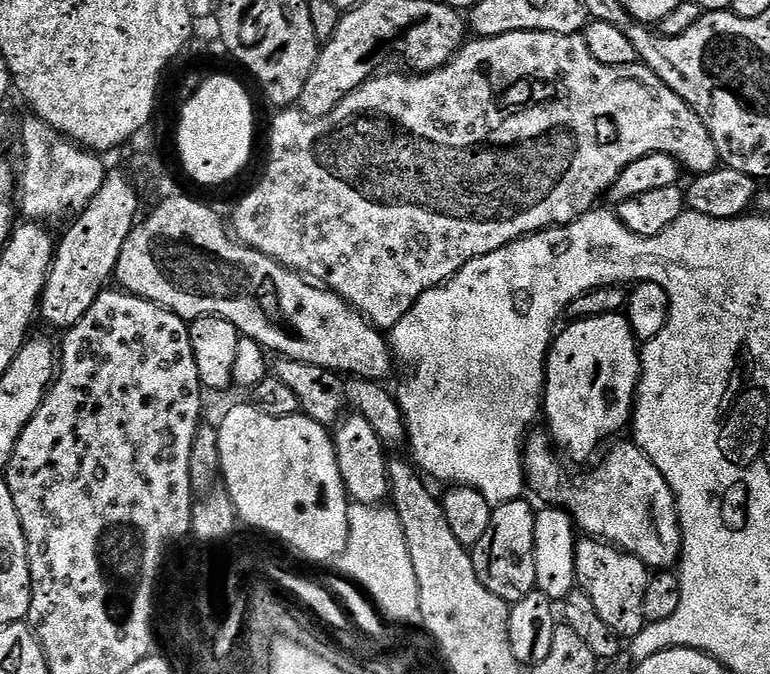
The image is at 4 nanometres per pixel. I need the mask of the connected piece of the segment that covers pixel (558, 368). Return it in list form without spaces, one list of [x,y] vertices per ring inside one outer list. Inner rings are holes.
[[[608,312],[605,316],[599,316],[598,318],[590,318],[589,320],[574,320],[567,325],[569,328],[561,327],[559,329],[558,335],[553,339],[549,349],[548,349],[548,362],[544,370],[544,395],[542,397],[542,416],[543,419],[548,419],[548,425],[546,425],[546,431],[552,438],[553,445],[569,461],[577,460],[578,463],[587,465],[592,455],[596,451],[599,453],[601,451],[600,443],[603,440],[611,441],[613,438],[611,436],[616,436],[620,431],[627,429],[629,427],[632,414],[634,411],[634,405],[636,402],[636,387],[640,384],[640,348],[638,347],[638,341],[635,334],[632,332],[632,327],[628,321],[627,315],[617,314],[614,312]]]

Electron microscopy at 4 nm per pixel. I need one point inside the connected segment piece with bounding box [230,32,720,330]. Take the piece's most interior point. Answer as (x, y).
(405, 181)

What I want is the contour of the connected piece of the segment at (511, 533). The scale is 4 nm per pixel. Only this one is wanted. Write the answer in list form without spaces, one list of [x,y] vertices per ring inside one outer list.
[[[521,498],[495,505],[490,514],[490,526],[486,529],[486,534],[482,534],[481,540],[470,549],[478,582],[482,582],[482,586],[486,586],[490,594],[498,594],[498,598],[502,598],[509,606],[522,602],[526,594],[537,591],[534,562],[537,509],[532,508],[531,502],[533,503],[531,499]]]

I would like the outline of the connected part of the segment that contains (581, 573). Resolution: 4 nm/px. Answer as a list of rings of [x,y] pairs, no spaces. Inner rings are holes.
[[[580,538],[576,542],[574,554],[576,567],[576,584],[594,602],[602,622],[620,636],[621,641],[630,642],[645,626],[642,614],[642,598],[646,594],[646,586],[650,570],[638,558],[613,544],[606,544],[591,538]]]

